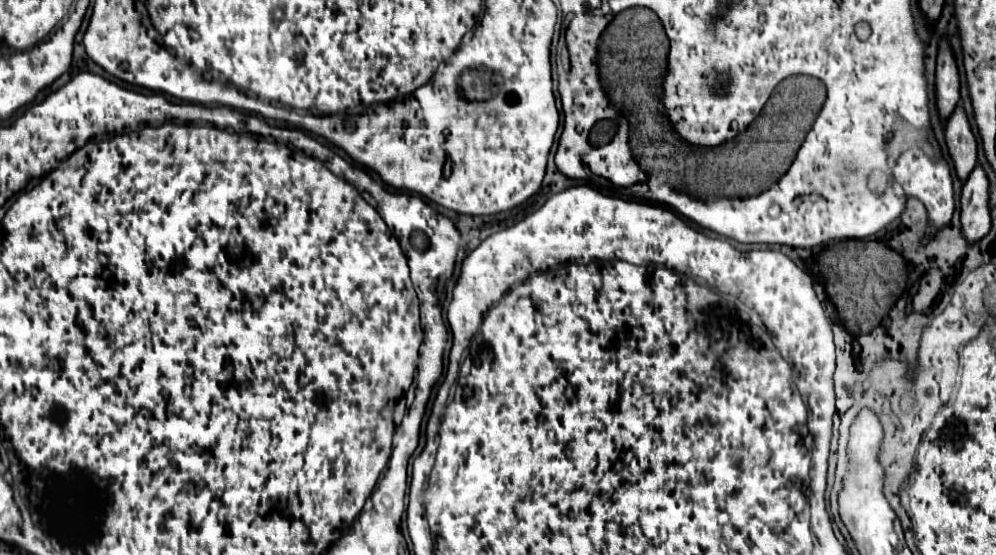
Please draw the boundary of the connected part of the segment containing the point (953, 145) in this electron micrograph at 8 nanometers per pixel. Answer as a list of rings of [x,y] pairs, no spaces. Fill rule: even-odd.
[[[955,108],[953,116],[947,122],[945,128],[945,142],[949,148],[949,156],[953,160],[955,172],[961,182],[965,182],[971,174],[971,170],[977,166],[977,142],[969,128],[967,116],[963,108]]]

